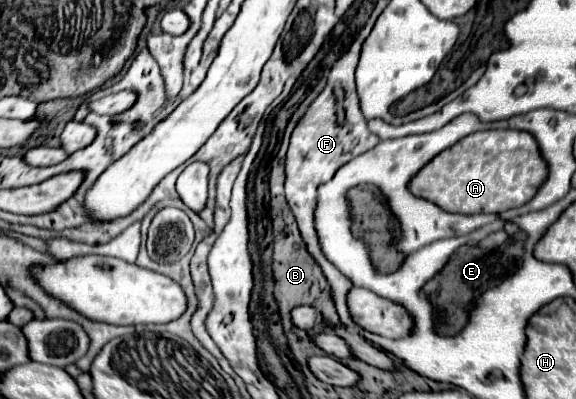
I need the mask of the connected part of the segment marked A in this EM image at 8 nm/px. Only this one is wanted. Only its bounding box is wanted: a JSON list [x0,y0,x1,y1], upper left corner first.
[408,129,546,213]

